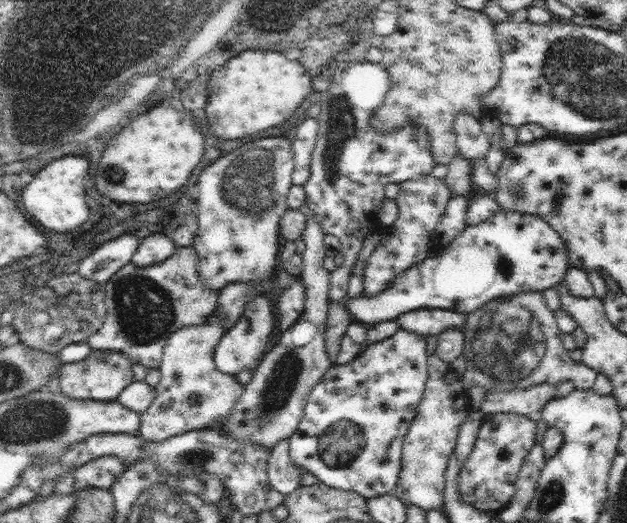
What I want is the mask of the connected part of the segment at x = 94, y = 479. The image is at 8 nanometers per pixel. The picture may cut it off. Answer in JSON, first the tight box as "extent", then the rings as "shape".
{"extent":[74,455,126,494],"shape":[[[104,455],[93,459],[80,467],[74,473],[74,494],[89,487],[110,490],[116,478],[126,469],[123,459],[115,455]]]}

